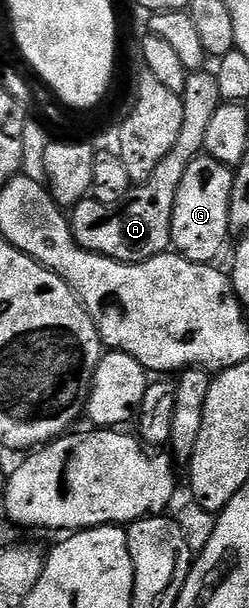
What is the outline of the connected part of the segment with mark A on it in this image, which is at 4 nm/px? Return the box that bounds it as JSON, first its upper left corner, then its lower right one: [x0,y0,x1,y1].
[70,69,223,262]

